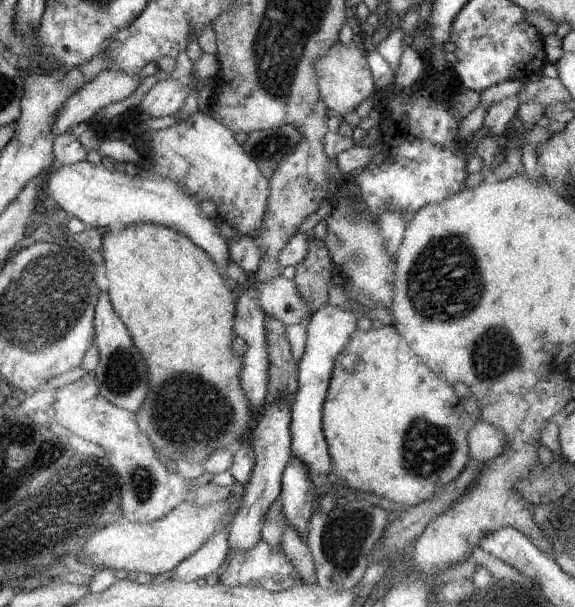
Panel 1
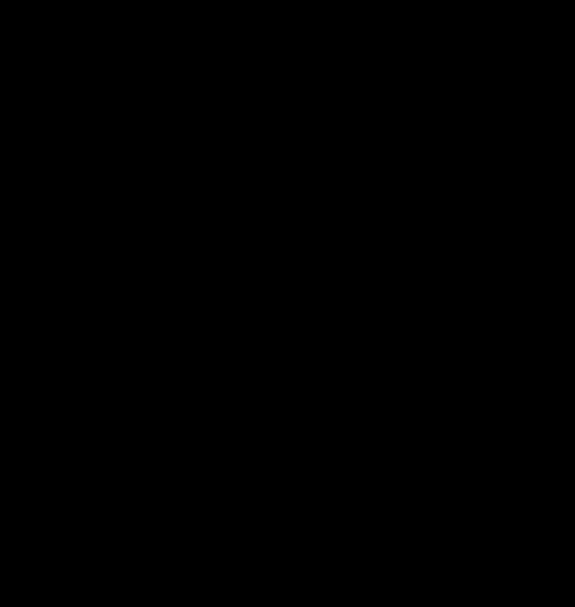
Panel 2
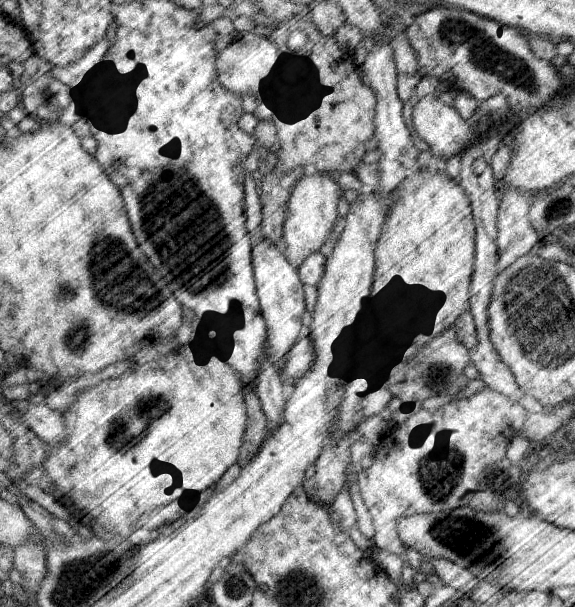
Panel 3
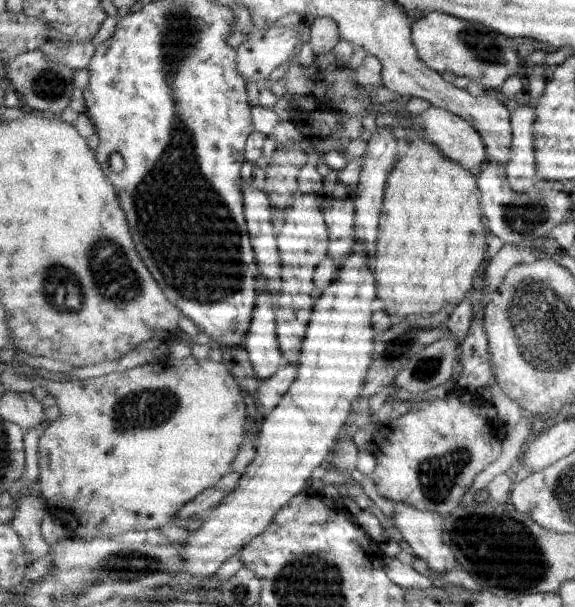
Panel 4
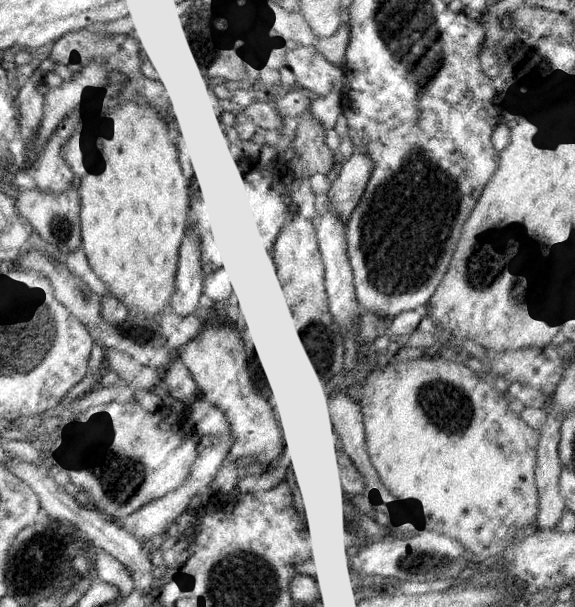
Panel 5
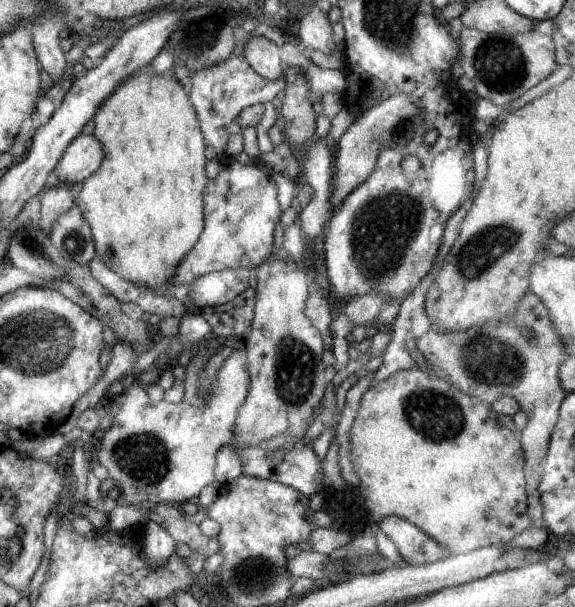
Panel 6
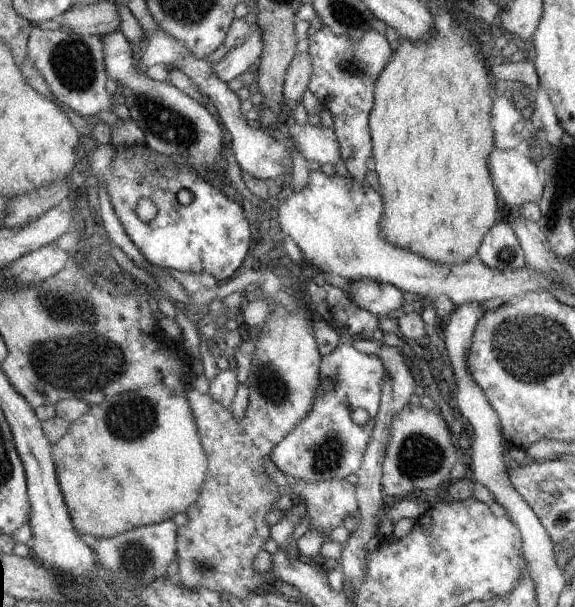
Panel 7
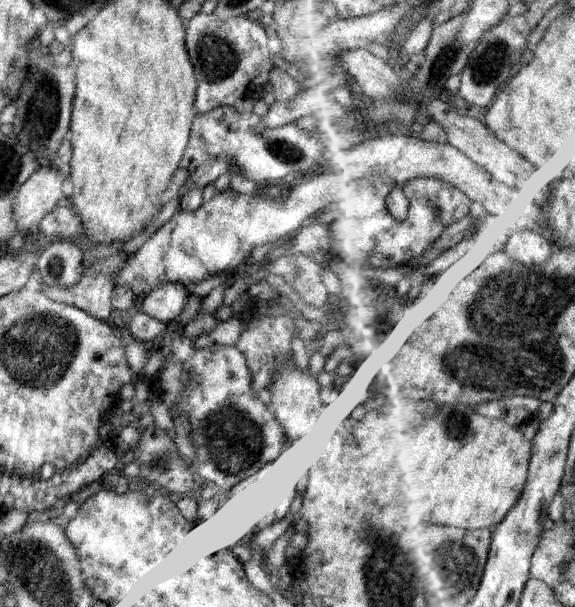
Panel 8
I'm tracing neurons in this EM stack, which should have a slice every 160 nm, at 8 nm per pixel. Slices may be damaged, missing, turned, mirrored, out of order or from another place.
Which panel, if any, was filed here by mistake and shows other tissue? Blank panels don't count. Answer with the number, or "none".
none

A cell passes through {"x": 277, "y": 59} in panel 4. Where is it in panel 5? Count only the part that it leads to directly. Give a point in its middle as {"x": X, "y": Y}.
{"x": 291, "y": 26}

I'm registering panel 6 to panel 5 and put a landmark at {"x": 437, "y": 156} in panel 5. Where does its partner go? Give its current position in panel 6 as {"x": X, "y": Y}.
{"x": 418, "y": 161}

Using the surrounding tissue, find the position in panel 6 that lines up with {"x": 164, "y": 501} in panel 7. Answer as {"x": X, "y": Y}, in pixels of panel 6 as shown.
{"x": 410, "y": 501}

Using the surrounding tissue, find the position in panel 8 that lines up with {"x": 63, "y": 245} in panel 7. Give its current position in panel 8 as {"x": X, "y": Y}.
{"x": 514, "y": 242}

